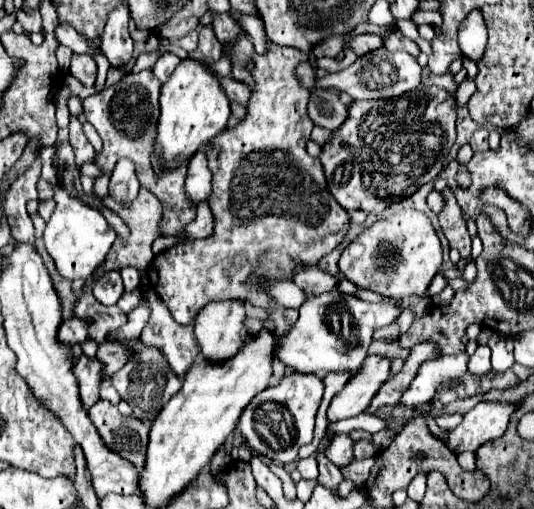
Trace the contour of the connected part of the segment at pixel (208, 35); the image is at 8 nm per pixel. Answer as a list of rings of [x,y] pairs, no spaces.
[[[208,24],[208,26],[200,26],[198,28],[200,32],[200,42],[198,42],[198,50],[204,58],[210,58],[210,60],[218,60],[220,54],[222,54],[222,44],[218,42],[218,38],[214,36],[214,26]]]

